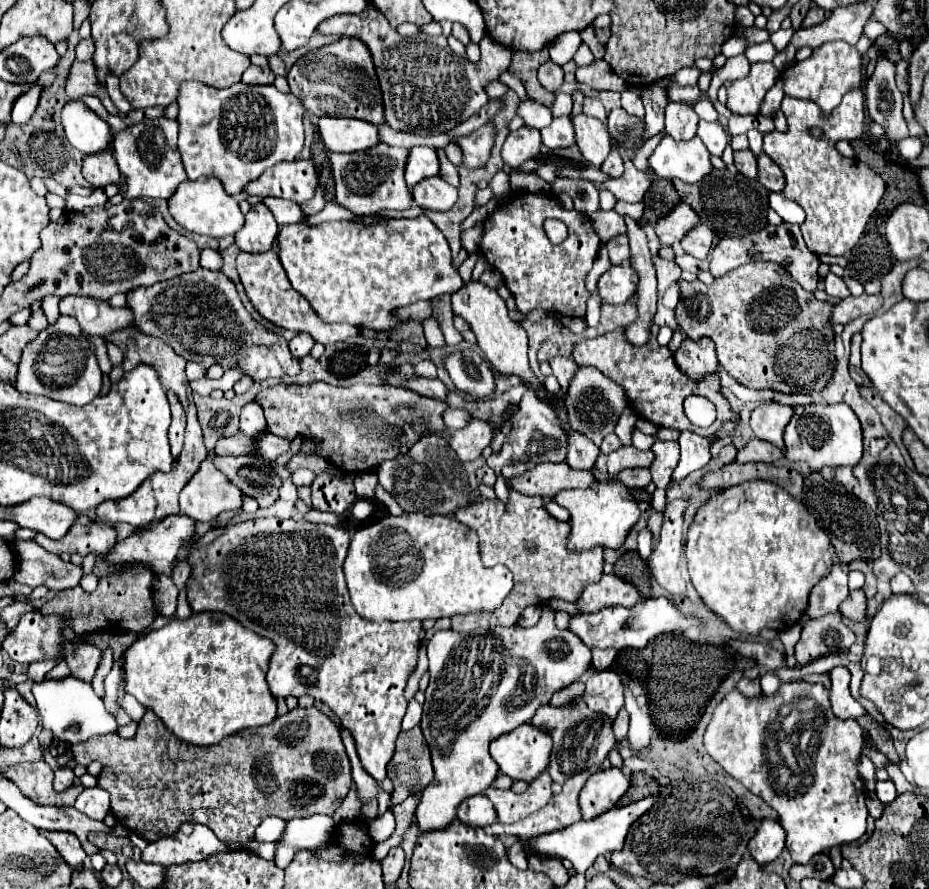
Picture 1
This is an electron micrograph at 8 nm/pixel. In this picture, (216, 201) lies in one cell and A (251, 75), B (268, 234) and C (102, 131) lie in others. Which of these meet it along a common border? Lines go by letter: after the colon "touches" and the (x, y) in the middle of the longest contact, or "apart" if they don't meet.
A: apart
B: touches (242, 227)
C: apart

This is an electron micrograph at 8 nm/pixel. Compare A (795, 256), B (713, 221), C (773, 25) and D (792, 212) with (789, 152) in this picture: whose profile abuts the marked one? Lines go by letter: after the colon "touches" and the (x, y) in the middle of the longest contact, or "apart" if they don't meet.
A: touches (805, 242)
B: apart
C: apart
D: touches (796, 203)

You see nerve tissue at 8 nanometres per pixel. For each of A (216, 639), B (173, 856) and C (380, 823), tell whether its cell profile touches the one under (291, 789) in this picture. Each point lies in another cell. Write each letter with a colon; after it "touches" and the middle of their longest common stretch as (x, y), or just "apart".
A: touches (203, 745)
B: touches (194, 822)
C: apart

